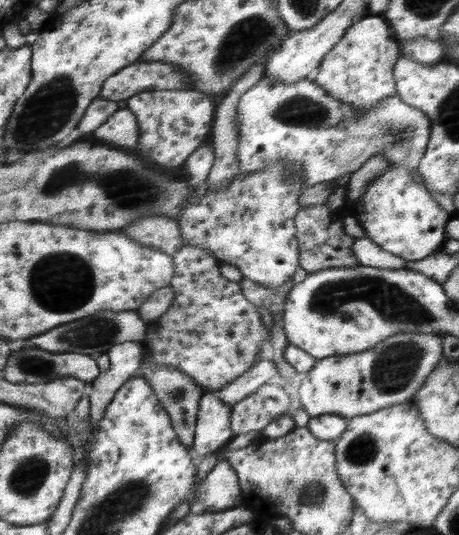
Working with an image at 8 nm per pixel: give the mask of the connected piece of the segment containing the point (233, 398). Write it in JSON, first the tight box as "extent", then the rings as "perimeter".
{"extent":[213,357,277,407],"perimeter":[[[262,357],[251,368],[247,369],[247,372],[213,393],[221,400],[222,404],[232,407],[237,402],[246,400],[251,393],[257,392],[274,376],[275,372],[277,372],[275,362]]]}

